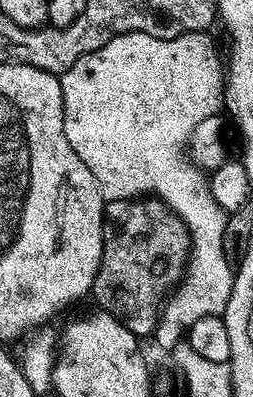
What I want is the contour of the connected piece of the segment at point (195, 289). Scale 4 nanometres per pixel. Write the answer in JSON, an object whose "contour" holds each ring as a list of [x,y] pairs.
{"contour":[[[207,31],[177,35],[173,39],[157,39],[153,35],[145,35],[144,33],[117,35],[113,39],[109,39],[109,43],[105,43],[105,47],[97,47],[97,51],[85,55],[81,59],[77,59],[77,63],[73,63],[73,67],[69,67],[59,77],[61,91],[63,92],[65,139],[69,139],[69,147],[73,147],[73,151],[77,151],[81,163],[85,163],[85,167],[89,167],[89,171],[93,171],[93,179],[97,179],[104,202],[129,201],[144,195],[154,195],[159,200],[164,201],[186,223],[187,229],[191,233],[192,258],[188,262],[187,276],[184,278],[181,289],[176,290],[168,298],[168,303],[164,306],[163,315],[159,320],[159,326],[153,334],[153,341],[156,341],[159,345],[166,345],[166,347],[172,347],[182,342],[186,338],[187,332],[193,327],[193,323],[197,323],[197,319],[222,317],[223,312],[227,309],[229,295],[233,291],[233,283],[235,282],[236,270],[223,258],[223,248],[221,247],[221,239],[225,235],[227,214],[212,199],[211,183],[208,174],[204,170],[192,165],[185,156],[187,152],[187,141],[193,135],[193,127],[197,127],[197,123],[202,123],[205,119],[216,116],[223,109],[225,61],[221,53],[219,57],[219,49],[215,46],[215,41],[210,37],[211,35]]]}

